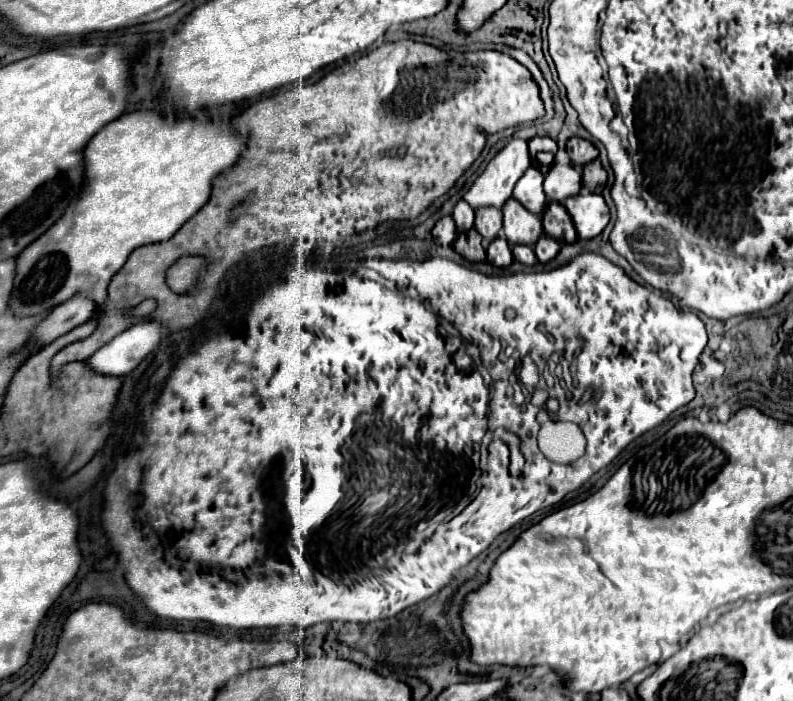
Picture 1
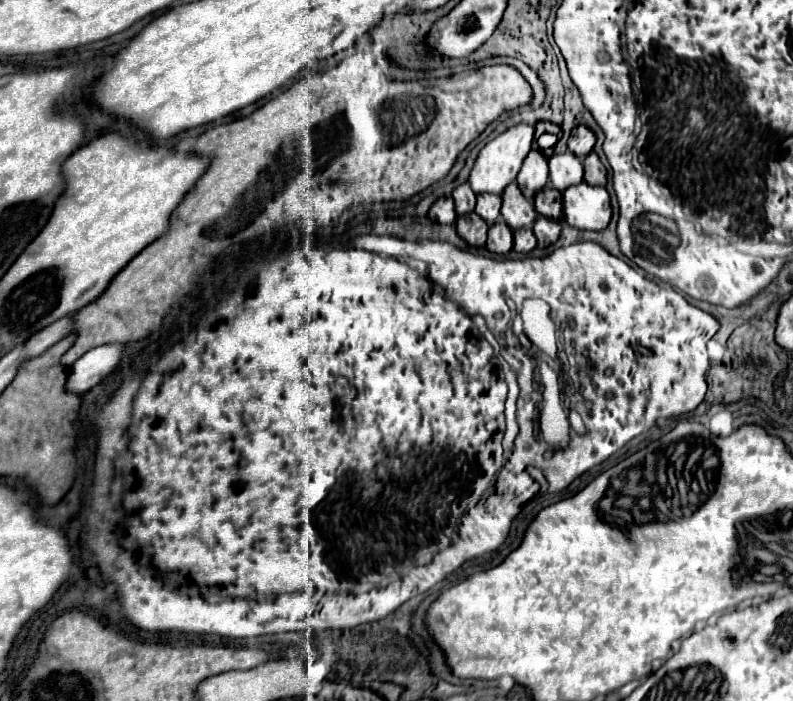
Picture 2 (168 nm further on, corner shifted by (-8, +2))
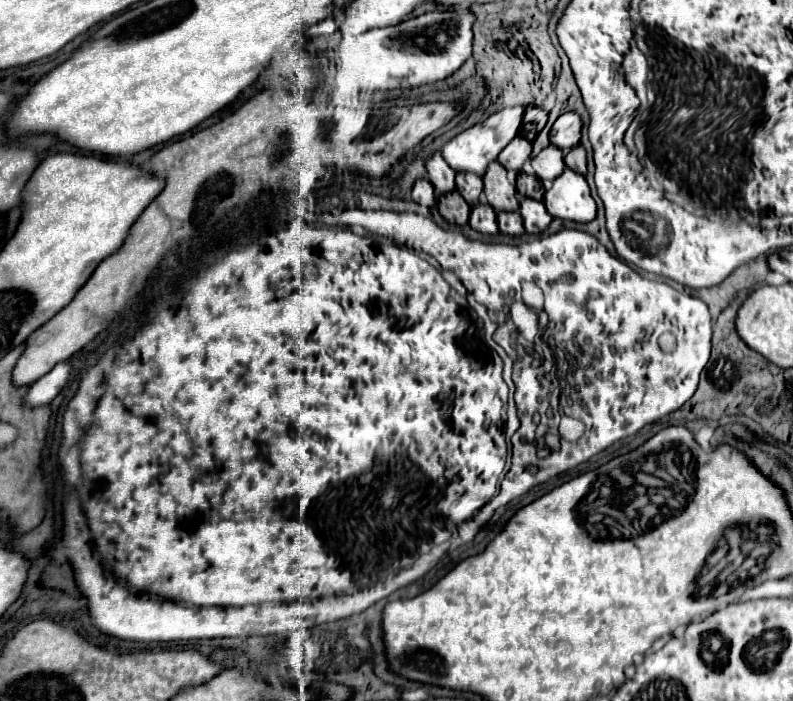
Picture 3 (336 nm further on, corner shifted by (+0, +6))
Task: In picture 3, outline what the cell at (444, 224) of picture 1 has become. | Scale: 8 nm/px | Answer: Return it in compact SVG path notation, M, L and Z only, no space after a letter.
M418 178L412 186L412 200L418 202L420 206L434 206L436 204L436 194L434 186L430 186L428 178Z

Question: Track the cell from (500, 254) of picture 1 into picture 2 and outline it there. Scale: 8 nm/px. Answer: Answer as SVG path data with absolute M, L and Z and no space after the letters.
M500 220L494 226L490 226L488 230L488 242L486 248L494 254L508 254L514 246L514 238L512 238L512 230Z

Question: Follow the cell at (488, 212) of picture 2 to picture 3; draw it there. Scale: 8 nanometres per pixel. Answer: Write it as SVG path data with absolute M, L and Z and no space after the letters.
M456 172L456 190L470 206L474 206L482 198L482 178L470 172Z

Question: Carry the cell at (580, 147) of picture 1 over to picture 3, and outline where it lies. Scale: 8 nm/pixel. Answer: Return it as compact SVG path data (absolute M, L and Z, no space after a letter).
M566 112L554 122L550 130L550 142L558 148L574 148L580 142L580 130L580 116L576 112Z

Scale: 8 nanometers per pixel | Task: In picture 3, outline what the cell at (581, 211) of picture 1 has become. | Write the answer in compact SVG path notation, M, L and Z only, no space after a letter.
M566 168L544 194L544 206L554 218L562 220L592 222L596 218L596 202L590 196L586 178L570 168Z

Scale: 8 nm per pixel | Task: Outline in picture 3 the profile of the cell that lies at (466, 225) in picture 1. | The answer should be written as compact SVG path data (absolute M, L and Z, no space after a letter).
M434 152L426 158L426 170L428 170L428 180L432 182L436 196L446 194L446 190L454 190L454 170L446 164L440 152Z

